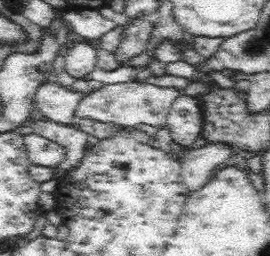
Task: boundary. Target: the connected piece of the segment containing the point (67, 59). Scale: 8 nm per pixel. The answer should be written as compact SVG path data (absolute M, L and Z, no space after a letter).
M77 40L63 57L65 71L75 79L91 73L96 68L97 45L92 41Z

